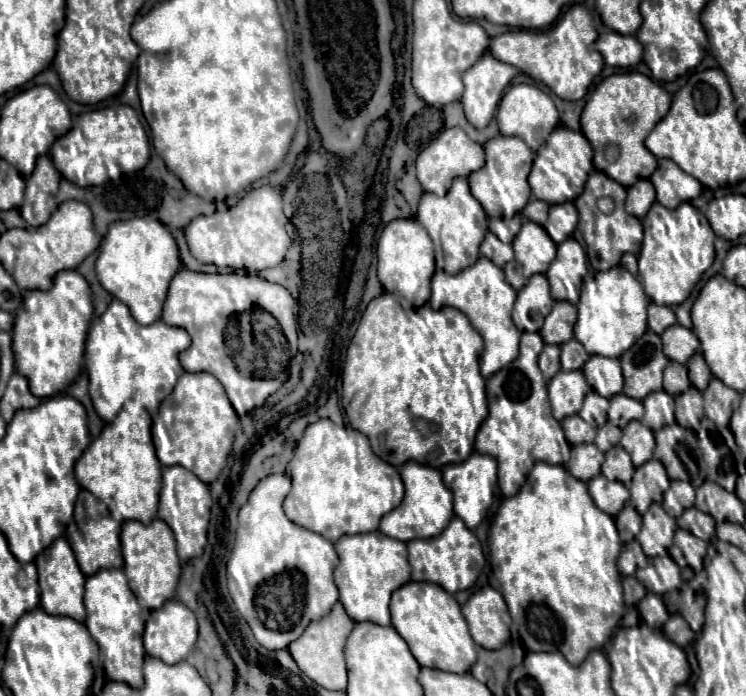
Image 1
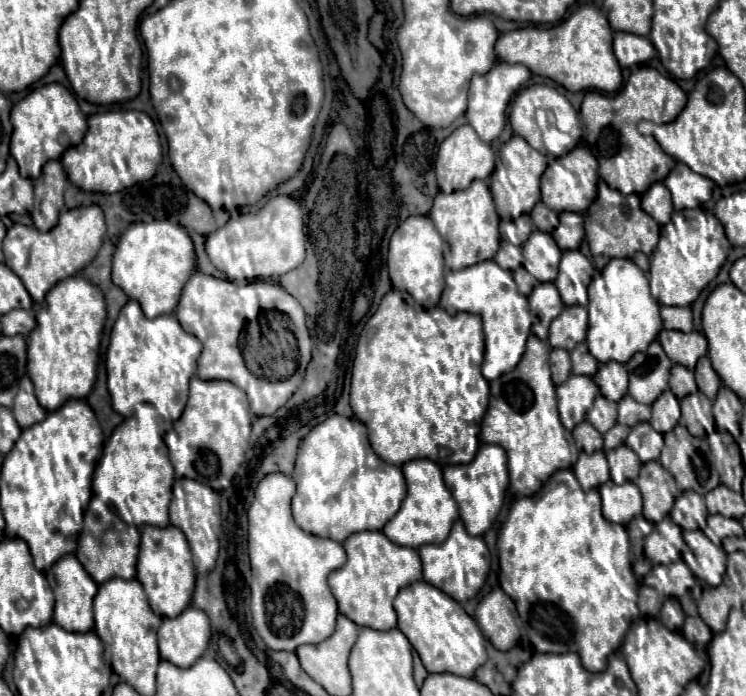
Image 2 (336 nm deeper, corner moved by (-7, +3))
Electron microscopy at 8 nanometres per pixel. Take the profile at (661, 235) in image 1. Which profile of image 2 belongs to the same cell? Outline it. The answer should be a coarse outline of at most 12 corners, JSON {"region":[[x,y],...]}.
{"region":[[703,209],[675,211],[651,255],[651,295],[691,305],[729,241]]}

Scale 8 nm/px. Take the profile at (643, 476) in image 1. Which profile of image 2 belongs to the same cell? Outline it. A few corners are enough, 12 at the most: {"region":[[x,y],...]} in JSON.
{"region":[[659,461],[643,463],[635,485],[643,515],[665,519],[681,493]]}

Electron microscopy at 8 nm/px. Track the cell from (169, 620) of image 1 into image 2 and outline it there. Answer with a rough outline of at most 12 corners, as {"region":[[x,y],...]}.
{"region":[[187,607],[163,619],[161,659],[191,667],[209,645],[209,617]]}

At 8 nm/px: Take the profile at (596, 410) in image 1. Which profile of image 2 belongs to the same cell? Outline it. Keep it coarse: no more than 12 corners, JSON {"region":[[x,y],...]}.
{"region":[[597,395],[587,421],[599,433],[617,423],[617,403]]}

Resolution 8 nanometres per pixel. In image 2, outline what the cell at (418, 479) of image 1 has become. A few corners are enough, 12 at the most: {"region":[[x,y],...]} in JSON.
{"region":[[403,465],[407,497],[383,533],[413,549],[447,539],[459,517],[441,467]]}

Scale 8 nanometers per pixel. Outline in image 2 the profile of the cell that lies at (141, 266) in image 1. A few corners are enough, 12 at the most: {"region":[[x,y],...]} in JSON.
{"region":[[133,223],[113,283],[153,319],[173,313],[195,271],[185,227]]}

